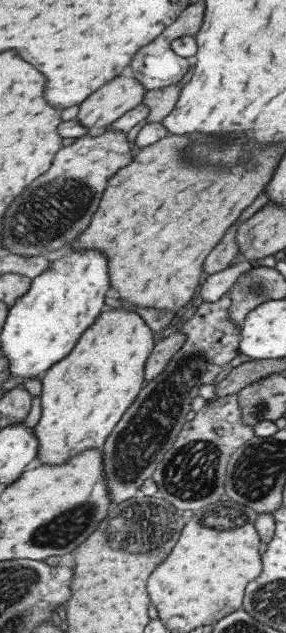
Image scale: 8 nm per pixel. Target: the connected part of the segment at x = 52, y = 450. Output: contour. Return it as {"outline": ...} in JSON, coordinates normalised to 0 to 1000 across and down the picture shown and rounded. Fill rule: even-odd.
{"outline":[[[402,485],[360,491],[339,507],[287,526],[262,548],[213,570],[182,577],[150,592],[143,627],[143,660],[119,675],[133,703],[133,733],[220,735],[245,722],[301,709],[364,705],[402,671],[444,645],[476,633],[500,613],[503,575],[542,545],[535,521],[507,513],[493,498],[444,485]]]}

